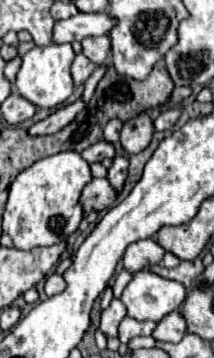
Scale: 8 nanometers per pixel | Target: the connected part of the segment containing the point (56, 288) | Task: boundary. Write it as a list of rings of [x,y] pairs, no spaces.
[[[51,274],[51,276],[45,280],[45,294],[47,294],[47,296],[59,294],[63,288],[65,288],[65,280],[63,280],[59,274]]]

